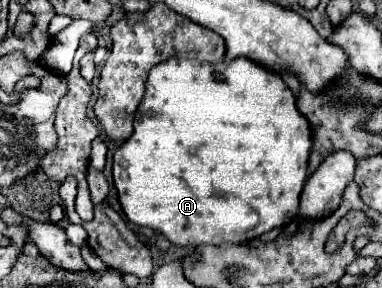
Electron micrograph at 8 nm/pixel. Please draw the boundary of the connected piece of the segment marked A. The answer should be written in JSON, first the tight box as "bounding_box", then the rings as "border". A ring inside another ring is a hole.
{"bounding_box":[114,58,312,246],"border":[[[170,58],[148,74],[134,132],[114,152],[114,186],[126,218],[160,232],[174,246],[240,244],[298,216],[310,150],[312,128],[298,112],[296,96],[274,70],[264,70],[248,58],[218,64]]]}

